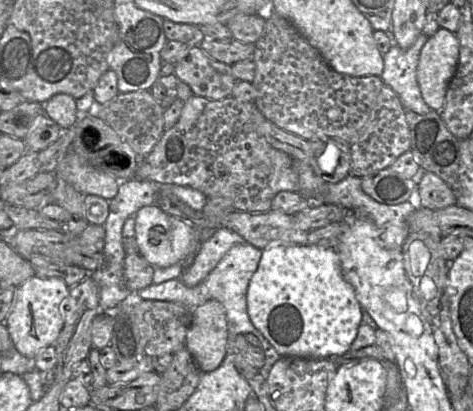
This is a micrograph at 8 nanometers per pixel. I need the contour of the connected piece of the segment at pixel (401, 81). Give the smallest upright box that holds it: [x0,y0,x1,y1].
[381,34,431,115]

